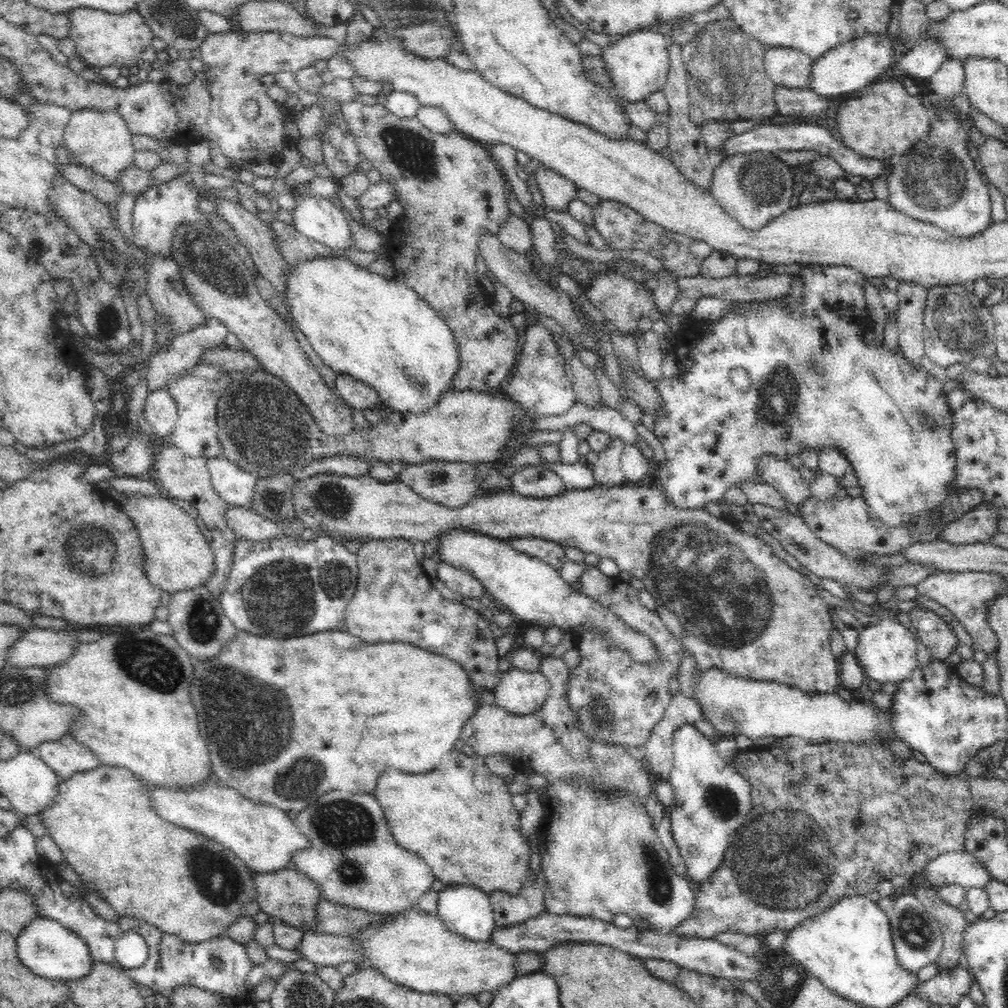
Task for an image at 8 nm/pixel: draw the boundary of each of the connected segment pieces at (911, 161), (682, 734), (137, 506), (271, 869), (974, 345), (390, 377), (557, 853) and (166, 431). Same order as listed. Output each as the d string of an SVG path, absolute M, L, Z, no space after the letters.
M936 100L936 111L932 112L931 107L931 120L932 120L932 132L928 136L928 140L922 140L918 142L916 146L912 147L907 157L900 157L899 159L894 159L894 166L892 166L891 171L888 173L888 189L890 190L890 195L888 196L888 202L892 209L897 212L902 212L905 216L911 217L913 220L918 220L922 223L932 224L944 230L949 235L955 236L956 238L972 238L971 236L978 235L993 224L991 219L992 207L990 206L990 198L986 188L986 181L982 178L981 171L978 167L978 163L970 157L970 152L968 151L968 140L970 136L970 128L972 128L972 121L966 115L962 114L958 109L952 109L949 107L949 102Z
M692 724L682 725L673 736L673 767L667 776L674 792L674 803L669 809L670 826L678 852L686 864L686 876L694 887L708 880L712 872L720 866L727 848L738 829L743 826L753 806L751 784L735 769L727 764L716 752L715 739L708 739Z
M130 495L130 499L123 503L118 501L118 507L124 509L138 527L140 540L143 541L143 556L146 556L144 568L152 585L174 595L176 591L204 586L214 575L215 555L211 544L204 539L194 518L180 510L180 506L172 503L170 498L165 495Z
M220 782L190 791L168 791L152 785L152 806L164 820L228 848L256 873L272 874L286 867L294 868L294 856L311 846L311 840L296 828L291 814L254 803Z
M942 285L927 288L927 302L924 312L923 343L925 356L935 367L947 369L956 363L969 362L978 356L995 352L993 346L992 317L974 293L966 291L963 285Z
M318 256L314 260L306 260L306 262L296 263L295 265L288 263L286 278L285 298L287 298L289 312L292 313L292 319L296 322L296 326L302 331L302 334L304 334L310 346L312 346L314 352L320 356L322 362L332 368L334 372L353 376L374 388L386 406L390 406L392 410L398 410L397 414L426 414L426 412L434 410L438 406L438 402L442 400L444 394L455 390L454 378L458 376L460 368L458 340L456 340L454 333L448 329L447 322L440 318L431 305L424 302L414 290L408 288L408 285L396 278L388 279L379 274L372 274L366 268L354 265L342 257L332 258L332 256Z
M572 776L566 780L554 780L545 787L550 790L550 802L544 802L544 818L540 824L538 838L540 840L541 870L544 873L545 890L543 895L544 912L550 915L574 915L584 919L598 919L605 923L612 923L616 915L628 915L630 918L644 918L652 928L666 928L670 930L682 924L690 916L695 902L695 888L688 890L690 884L686 878L672 872L672 864L662 842L656 836L652 826L652 818L646 814L644 805L632 797L632 793L600 793L590 789L588 781L583 776Z
M167 388L149 392L143 408L144 418L150 424L153 434L164 439L170 436L179 418L178 405Z

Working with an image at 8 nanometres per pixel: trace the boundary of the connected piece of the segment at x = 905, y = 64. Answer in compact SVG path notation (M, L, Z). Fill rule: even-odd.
M926 40L926 42L918 44L912 52L900 58L899 66L909 74L907 76L929 79L945 59L945 54L939 44L933 44Z

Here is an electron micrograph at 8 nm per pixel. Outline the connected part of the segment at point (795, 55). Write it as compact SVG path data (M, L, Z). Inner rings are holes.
M768 47L764 53L765 74L775 85L808 89L814 60L805 52L786 47Z

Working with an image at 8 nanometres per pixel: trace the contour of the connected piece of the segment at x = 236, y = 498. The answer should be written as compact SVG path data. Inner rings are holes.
M226 458L206 460L213 489L230 506L248 507L254 499L255 484L258 477L234 465Z

